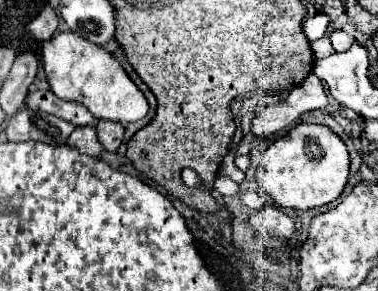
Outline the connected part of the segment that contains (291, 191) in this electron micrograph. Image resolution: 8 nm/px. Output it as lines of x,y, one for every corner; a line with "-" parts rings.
297,124
275,138
257,166
257,182
279,206
311,210
333,202
343,192
349,178
349,152
343,140
321,124

